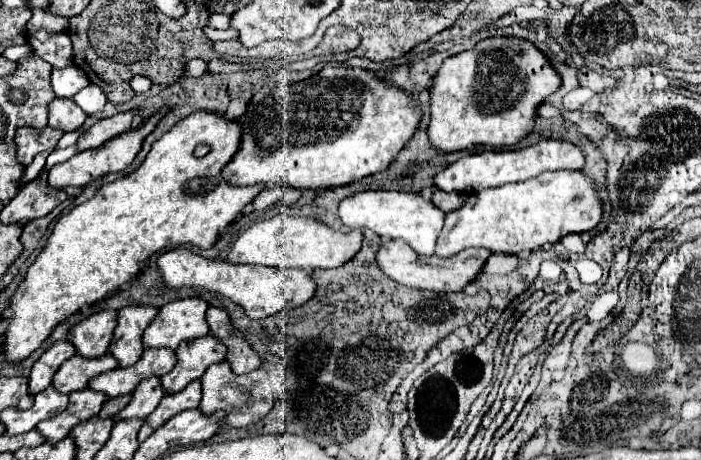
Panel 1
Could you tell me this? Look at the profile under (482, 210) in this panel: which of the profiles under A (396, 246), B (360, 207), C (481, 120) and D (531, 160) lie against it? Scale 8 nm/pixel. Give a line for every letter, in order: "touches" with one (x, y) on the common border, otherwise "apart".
A: touches (461, 251)
B: touches (439, 233)
C: apart
D: touches (524, 180)

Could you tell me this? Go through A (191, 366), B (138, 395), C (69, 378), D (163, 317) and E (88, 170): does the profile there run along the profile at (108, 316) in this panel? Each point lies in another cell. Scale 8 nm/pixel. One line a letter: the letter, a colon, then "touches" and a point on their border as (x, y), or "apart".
A: apart
B: apart
C: touches (91, 357)
D: apart
E: apart

